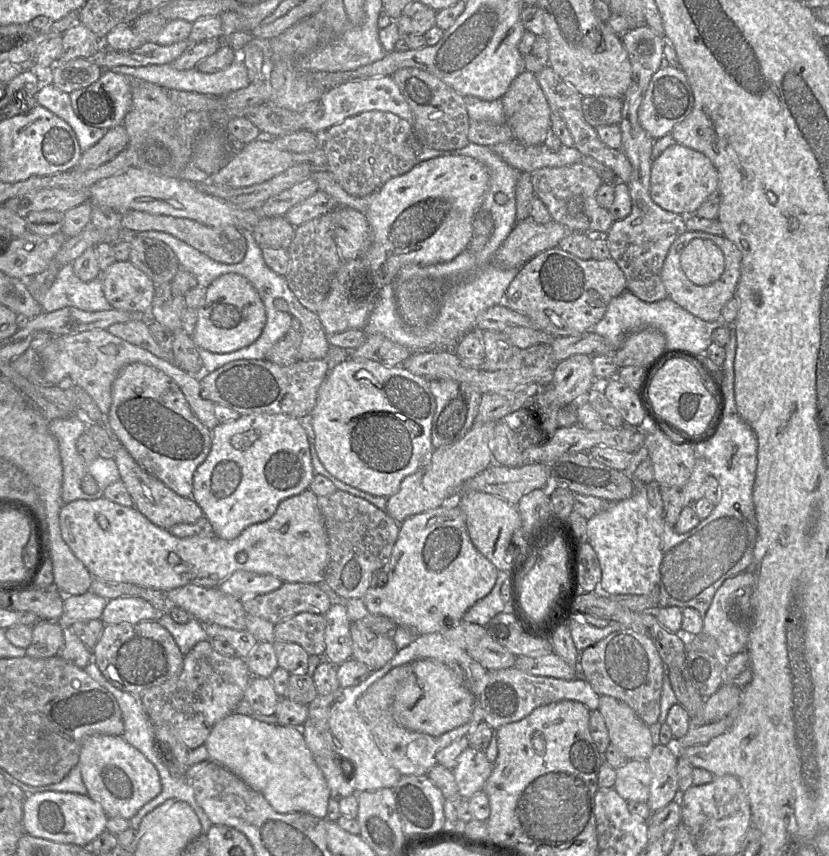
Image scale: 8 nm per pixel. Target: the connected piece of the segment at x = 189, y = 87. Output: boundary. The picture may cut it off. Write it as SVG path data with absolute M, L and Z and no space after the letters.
M235 57L235 60L230 66L215 73L203 73L196 67L188 70L178 70L172 65L172 63L147 66L113 67L109 70L126 75L132 78L132 80L147 81L163 86L167 89L191 91L211 96L225 96L230 92L248 86L250 83L245 63L242 60L237 59L237 57Z

